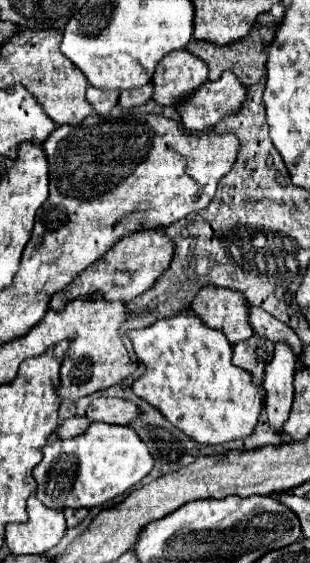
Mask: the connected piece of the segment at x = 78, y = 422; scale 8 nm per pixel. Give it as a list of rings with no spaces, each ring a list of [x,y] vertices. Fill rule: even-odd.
[[[69,418],[57,428],[57,434],[59,434],[59,438],[73,438],[73,436],[79,436],[81,432],[85,432],[85,428],[89,428],[89,424],[91,424],[89,418]]]

